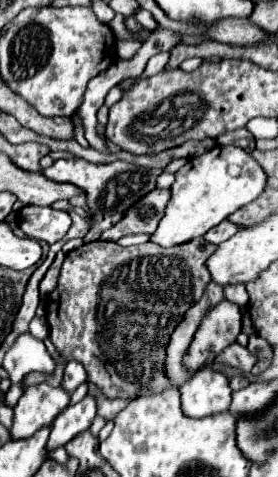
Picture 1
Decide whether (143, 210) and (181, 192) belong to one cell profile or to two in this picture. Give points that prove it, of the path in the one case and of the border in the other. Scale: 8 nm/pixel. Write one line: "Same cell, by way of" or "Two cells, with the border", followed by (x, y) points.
Two cells, with the border (151, 236), (152, 233), (156, 232), (158, 223), (164, 216), (166, 205), (171, 197), (170, 189)

